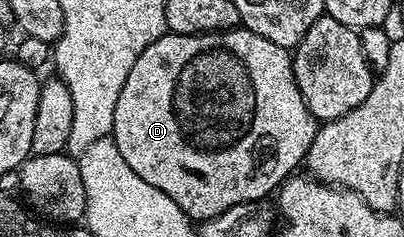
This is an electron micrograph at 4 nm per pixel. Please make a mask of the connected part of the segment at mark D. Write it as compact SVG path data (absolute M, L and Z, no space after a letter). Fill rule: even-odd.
M246 29L234 31L208 31L206 35L173 35L165 34L133 65L129 77L125 77L125 89L121 89L121 97L117 97L117 109L113 113L113 138L117 149L121 149L121 157L129 161L129 169L137 173L149 185L161 189L173 201L177 201L179 208L193 221L202 221L213 217L217 213L225 213L233 205L242 203L259 203L267 194L274 192L284 179L296 170L295 167L307 158L309 145L313 145L313 137L317 130L317 121L309 113L305 101L301 97L301 89L297 89L293 55L288 48L273 45L265 37Z

